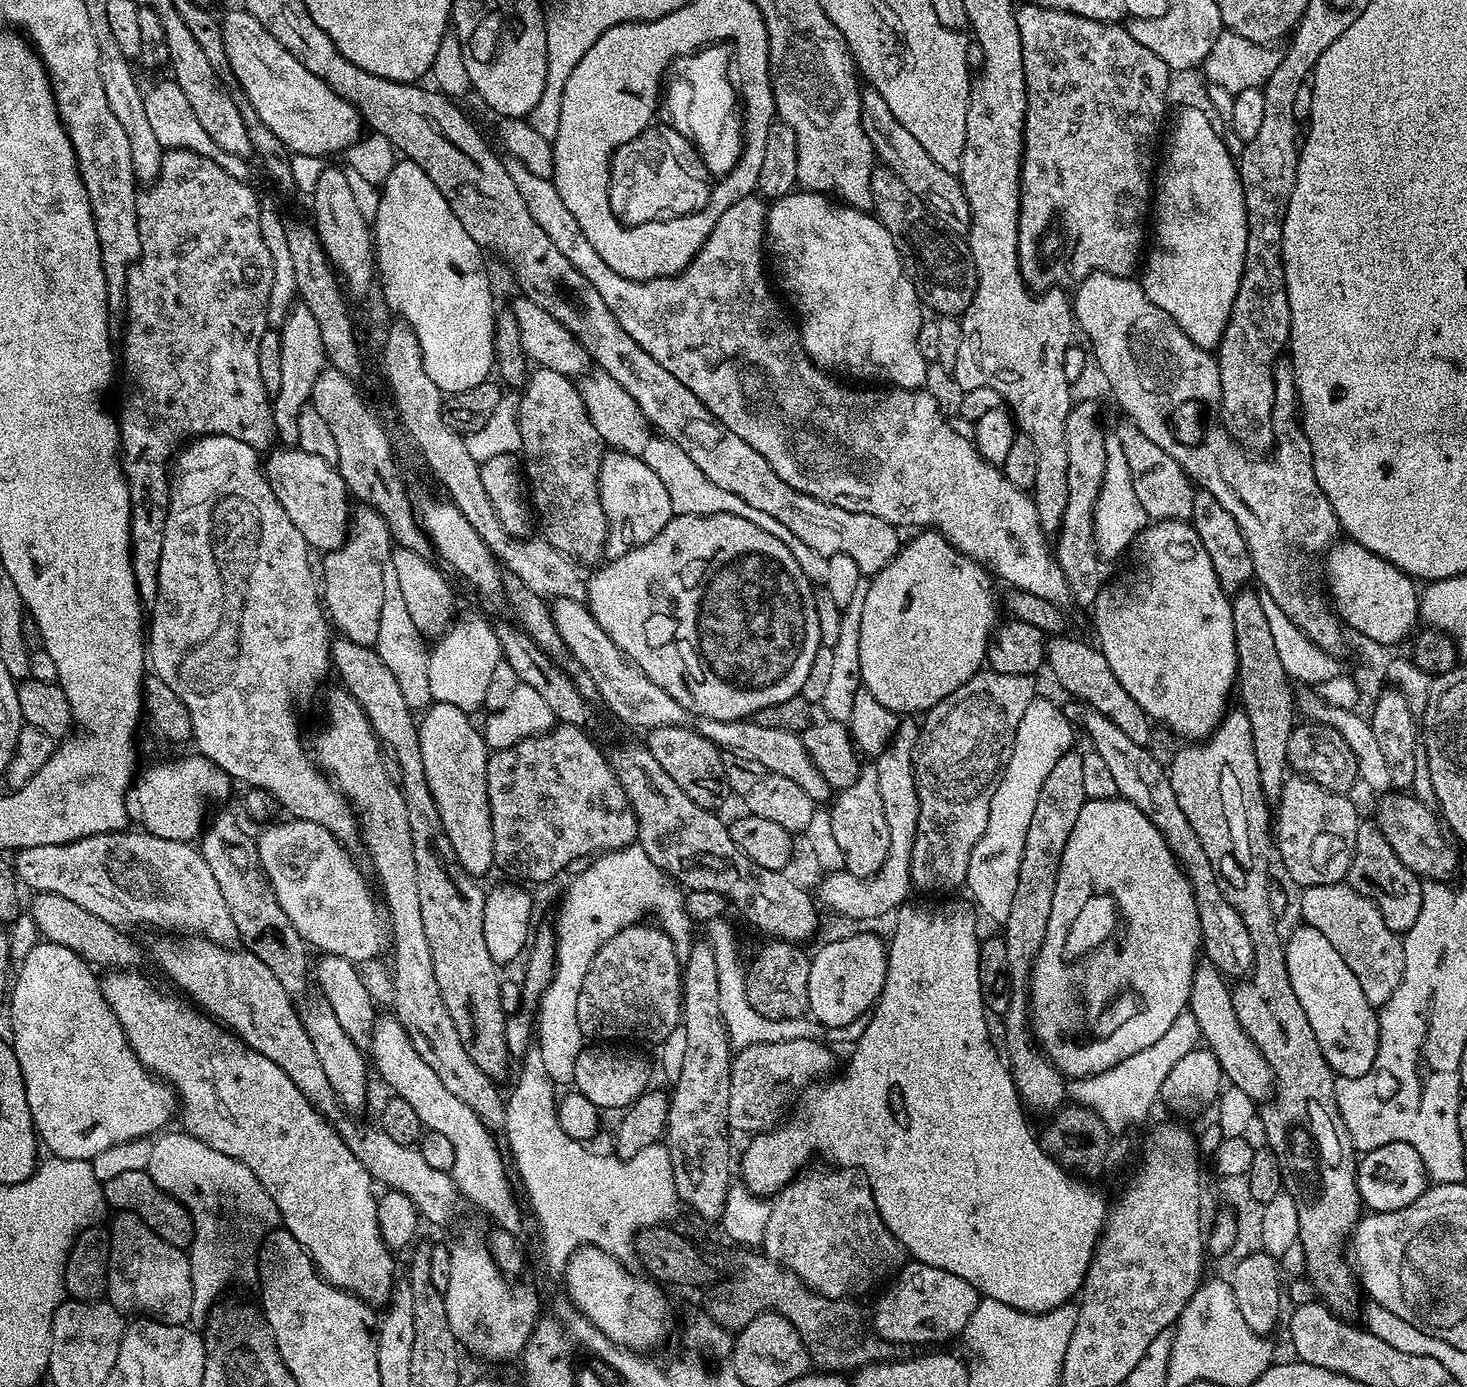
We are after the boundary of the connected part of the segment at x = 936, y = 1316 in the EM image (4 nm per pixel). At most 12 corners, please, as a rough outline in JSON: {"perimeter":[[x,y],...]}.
{"perimeter":[[905,1263],[876,1300],[874,1328],[896,1346],[959,1337],[975,1286]]}

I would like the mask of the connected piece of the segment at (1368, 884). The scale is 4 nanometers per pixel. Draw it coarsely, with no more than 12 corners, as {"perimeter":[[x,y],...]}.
{"perimeter":[[1374,822],[1358,826],[1346,880],[1386,926],[1418,922],[1421,877]]}

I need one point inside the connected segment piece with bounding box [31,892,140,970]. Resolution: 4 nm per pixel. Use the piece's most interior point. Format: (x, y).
(62, 922)

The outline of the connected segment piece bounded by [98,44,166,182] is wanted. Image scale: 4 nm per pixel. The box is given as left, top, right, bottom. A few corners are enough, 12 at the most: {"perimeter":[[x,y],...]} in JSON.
{"perimeter":[[116,44],[98,48],[106,100],[126,130],[137,181],[158,178],[166,149]]}

